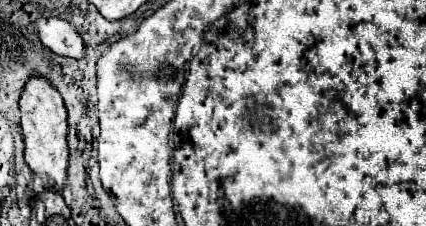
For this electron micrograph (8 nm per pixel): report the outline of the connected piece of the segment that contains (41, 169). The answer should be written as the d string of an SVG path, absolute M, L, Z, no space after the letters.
M31 76L23 86L19 108L27 166L37 176L41 176L45 188L61 190L65 184L69 152L67 152L67 112L59 90L55 90L55 86L51 86L49 80L43 80L43 76Z

